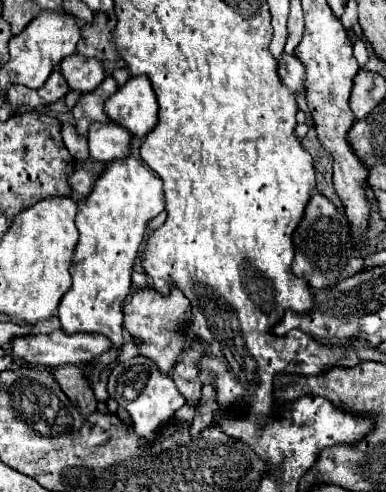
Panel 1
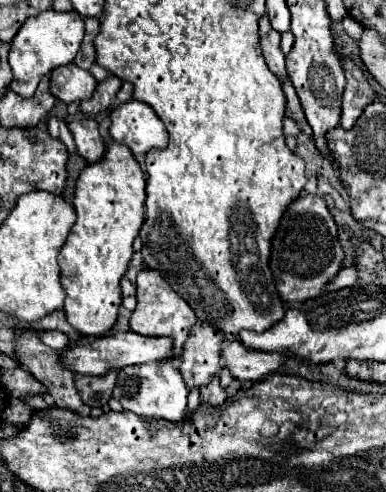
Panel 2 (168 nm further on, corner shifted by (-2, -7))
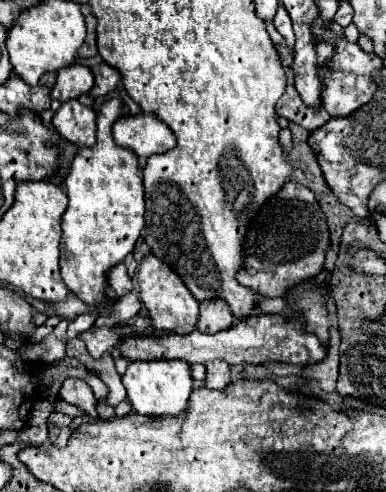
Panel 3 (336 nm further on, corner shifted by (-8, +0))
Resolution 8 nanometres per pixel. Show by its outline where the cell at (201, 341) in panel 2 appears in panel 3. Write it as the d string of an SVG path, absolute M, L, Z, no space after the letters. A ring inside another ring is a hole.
M204 301L200 303L200 331L224 331L234 325L232 311L224 301Z

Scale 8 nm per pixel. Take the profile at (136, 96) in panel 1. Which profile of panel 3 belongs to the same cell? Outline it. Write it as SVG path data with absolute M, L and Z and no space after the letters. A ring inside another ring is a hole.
M124 115L114 123L114 141L136 153L138 157L150 157L166 153L176 147L174 133L168 125L154 115Z

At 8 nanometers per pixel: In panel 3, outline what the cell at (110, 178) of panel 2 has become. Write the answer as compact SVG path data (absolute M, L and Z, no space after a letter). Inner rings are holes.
M106 99L100 105L96 145L78 149L64 179L68 209L62 215L60 269L66 287L88 305L104 305L106 273L134 249L144 227L144 185L138 175L138 157L120 149L112 137L112 125L124 113L126 107L120 99Z

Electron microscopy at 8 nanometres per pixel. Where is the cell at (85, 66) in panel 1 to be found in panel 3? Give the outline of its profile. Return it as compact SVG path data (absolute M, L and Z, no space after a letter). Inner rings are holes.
M70 65L58 71L58 79L50 95L52 99L64 103L88 93L92 87L94 87L92 71L84 65Z

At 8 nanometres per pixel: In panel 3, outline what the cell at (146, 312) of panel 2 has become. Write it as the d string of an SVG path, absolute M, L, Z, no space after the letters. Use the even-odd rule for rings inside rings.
M148 253L144 255L142 263L138 265L138 285L140 285L140 299L144 307L148 309L148 315L158 331L176 333L176 335L188 335L194 331L198 323L198 301L192 297L190 289L164 265L156 255Z

